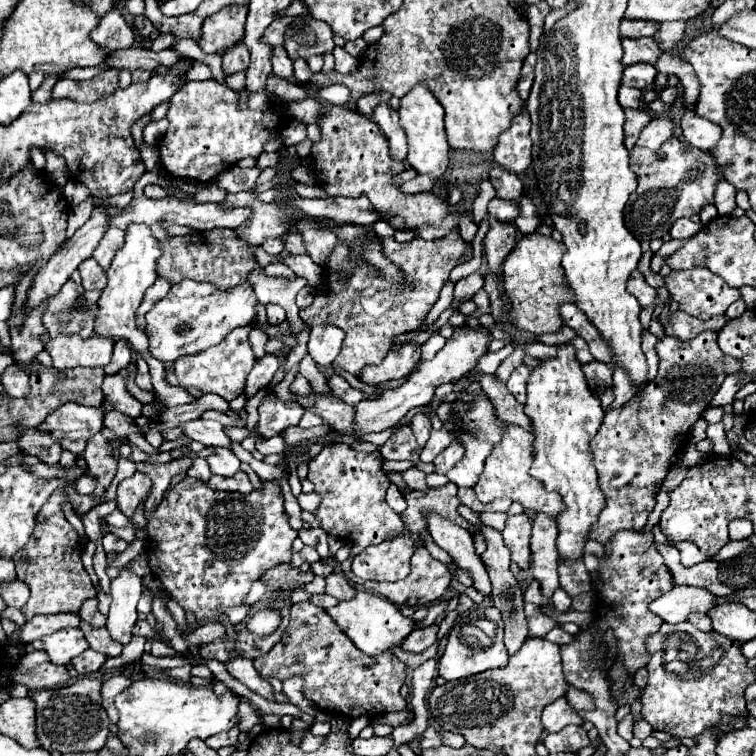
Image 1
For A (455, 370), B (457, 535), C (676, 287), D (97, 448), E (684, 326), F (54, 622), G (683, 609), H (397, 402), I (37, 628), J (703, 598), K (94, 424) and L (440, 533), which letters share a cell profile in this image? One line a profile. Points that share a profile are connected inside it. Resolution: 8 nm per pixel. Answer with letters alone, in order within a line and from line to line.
A H
B L
C
D
E
F I
G J
K

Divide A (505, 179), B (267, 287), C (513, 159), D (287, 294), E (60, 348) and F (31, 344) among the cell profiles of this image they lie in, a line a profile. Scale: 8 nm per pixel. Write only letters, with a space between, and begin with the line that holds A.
A
B D
C
E
F

